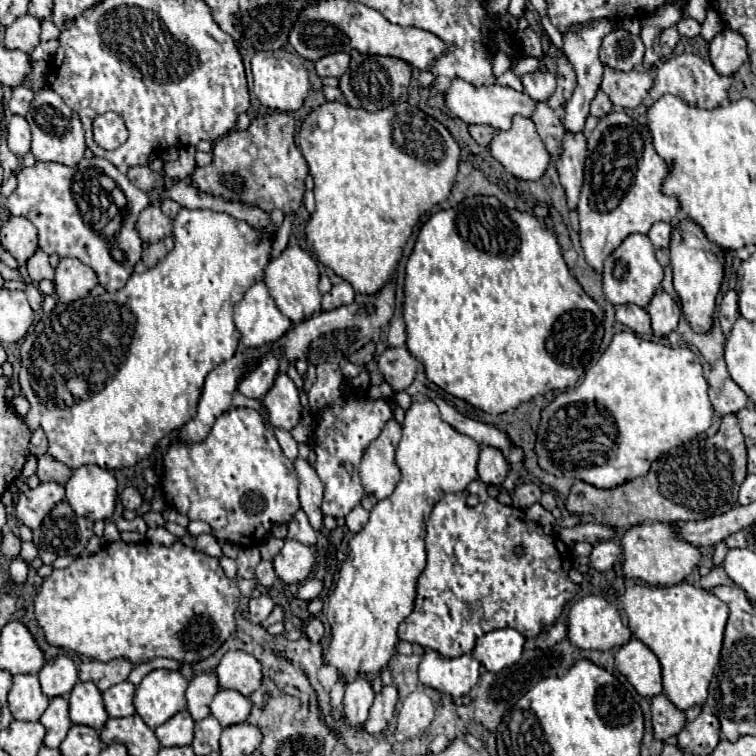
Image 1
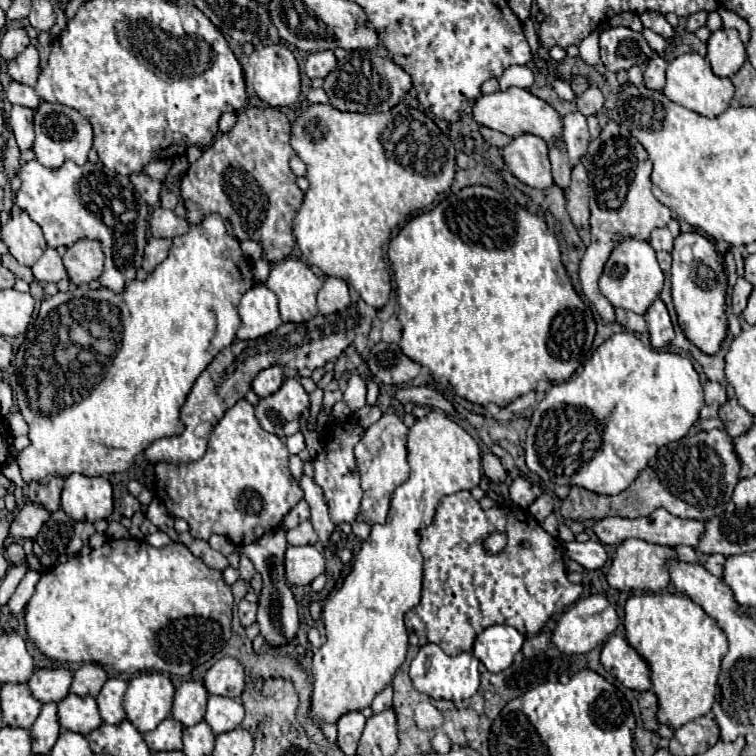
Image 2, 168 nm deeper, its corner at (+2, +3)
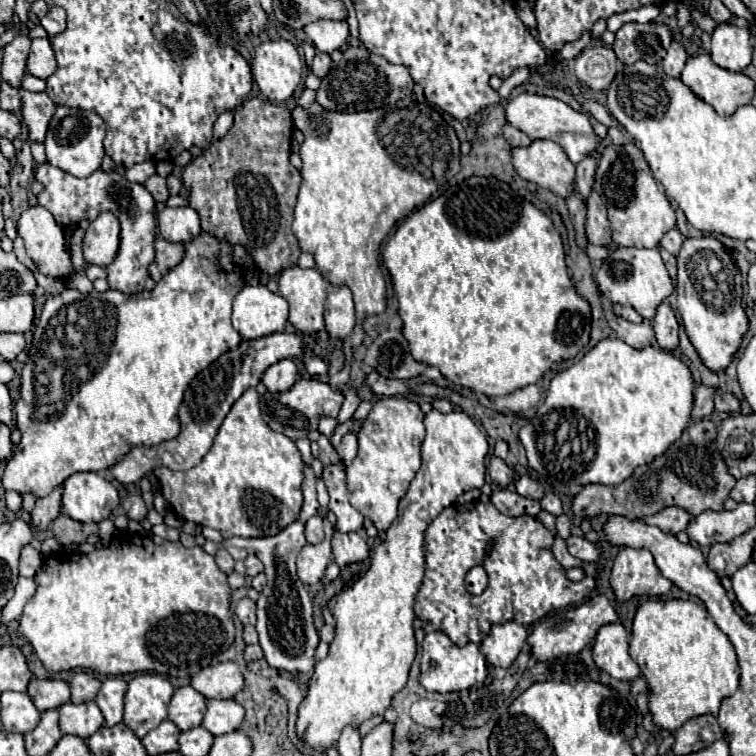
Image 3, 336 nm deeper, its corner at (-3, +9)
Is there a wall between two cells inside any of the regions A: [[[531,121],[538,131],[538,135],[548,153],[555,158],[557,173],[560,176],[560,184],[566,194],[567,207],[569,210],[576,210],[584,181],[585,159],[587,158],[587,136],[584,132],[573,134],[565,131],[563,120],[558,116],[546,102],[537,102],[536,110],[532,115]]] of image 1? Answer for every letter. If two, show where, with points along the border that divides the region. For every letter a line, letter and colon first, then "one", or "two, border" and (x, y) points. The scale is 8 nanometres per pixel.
A: two, border (566, 131), (561, 141), (561, 152), (556, 158)

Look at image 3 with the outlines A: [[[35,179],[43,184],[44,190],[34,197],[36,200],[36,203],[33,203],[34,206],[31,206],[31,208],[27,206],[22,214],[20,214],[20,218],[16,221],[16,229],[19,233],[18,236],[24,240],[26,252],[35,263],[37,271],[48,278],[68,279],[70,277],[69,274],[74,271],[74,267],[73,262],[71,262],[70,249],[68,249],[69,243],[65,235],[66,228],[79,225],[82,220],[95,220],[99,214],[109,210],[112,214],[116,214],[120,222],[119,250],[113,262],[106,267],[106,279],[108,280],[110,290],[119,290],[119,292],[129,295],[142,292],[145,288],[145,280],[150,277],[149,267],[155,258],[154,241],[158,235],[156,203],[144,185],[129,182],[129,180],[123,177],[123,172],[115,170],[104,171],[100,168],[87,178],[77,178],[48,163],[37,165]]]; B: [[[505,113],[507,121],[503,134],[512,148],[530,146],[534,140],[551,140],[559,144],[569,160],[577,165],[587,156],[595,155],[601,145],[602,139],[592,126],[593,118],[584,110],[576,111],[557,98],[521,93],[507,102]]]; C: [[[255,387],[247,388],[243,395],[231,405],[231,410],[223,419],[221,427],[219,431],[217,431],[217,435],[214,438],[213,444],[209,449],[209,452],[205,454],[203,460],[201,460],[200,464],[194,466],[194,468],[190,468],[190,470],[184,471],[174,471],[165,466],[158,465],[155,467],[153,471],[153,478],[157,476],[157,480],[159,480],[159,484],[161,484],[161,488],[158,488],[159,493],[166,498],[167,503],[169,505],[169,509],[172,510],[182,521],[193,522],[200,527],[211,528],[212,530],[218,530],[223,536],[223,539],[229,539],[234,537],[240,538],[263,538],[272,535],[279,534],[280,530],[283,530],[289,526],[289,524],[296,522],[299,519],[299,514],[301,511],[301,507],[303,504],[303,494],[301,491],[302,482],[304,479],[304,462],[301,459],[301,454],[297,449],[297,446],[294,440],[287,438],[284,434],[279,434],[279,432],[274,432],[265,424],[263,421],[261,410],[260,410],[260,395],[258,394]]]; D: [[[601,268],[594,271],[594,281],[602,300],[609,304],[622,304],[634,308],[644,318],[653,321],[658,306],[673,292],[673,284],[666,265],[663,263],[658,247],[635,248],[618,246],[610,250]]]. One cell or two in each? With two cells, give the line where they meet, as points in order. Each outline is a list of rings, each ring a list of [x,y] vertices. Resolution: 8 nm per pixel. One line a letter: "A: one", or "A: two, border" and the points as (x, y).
A: two, border (36, 203), (42, 205), (65, 228)
B: two, border (506, 123), (508, 122), (521, 129), (532, 140)
C: one
D: one

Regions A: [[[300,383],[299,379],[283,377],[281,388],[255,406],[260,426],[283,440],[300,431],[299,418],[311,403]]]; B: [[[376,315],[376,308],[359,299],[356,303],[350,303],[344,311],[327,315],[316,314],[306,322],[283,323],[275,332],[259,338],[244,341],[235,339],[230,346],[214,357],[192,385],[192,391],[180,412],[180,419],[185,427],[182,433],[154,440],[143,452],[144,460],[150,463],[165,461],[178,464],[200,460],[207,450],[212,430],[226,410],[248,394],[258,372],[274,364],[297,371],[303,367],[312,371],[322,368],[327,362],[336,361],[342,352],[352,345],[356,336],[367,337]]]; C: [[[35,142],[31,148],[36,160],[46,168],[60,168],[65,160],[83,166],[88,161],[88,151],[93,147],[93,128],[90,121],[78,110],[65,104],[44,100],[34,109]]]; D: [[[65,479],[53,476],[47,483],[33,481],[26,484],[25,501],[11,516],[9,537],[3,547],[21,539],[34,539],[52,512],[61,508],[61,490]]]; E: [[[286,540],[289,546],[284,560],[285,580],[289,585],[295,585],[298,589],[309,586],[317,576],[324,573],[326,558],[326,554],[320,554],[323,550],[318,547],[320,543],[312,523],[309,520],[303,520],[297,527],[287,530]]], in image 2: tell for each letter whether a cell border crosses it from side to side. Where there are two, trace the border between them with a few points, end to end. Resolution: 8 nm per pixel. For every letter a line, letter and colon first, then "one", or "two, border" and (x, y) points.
A: one
B: one
C: one
D: two, border (25, 501), (38, 502), (50, 513)
E: two, border (289, 545), (314, 544), (317, 546)

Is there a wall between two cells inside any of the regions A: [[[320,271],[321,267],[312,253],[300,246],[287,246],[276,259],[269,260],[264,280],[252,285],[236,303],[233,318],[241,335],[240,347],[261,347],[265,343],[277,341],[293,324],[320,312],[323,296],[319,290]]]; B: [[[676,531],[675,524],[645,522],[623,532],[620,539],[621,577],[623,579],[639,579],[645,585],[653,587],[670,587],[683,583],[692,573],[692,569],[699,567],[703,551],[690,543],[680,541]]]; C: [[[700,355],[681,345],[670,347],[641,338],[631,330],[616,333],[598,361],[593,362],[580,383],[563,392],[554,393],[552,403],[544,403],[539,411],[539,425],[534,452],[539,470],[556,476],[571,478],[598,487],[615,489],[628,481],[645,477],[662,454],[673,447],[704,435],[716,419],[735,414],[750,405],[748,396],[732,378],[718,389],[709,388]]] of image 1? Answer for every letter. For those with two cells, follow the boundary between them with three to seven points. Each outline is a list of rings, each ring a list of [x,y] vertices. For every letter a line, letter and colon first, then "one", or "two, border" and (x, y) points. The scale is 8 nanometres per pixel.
A: two, border (264, 280), (263, 282), (275, 306), (292, 324)
B: one
C: two, border (709, 388), (708, 397), (716, 418)

